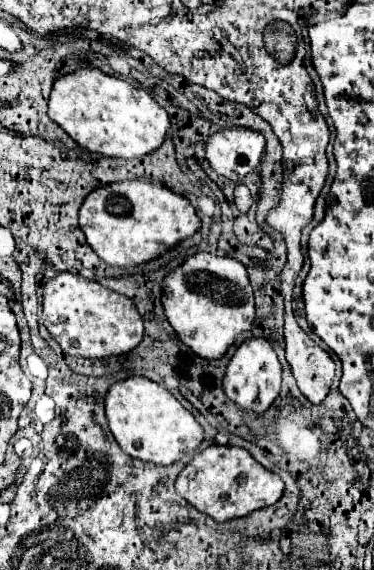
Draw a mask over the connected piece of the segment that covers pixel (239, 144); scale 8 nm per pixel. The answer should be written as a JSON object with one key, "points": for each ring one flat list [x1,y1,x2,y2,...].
{"points":[[228,126,206,142,206,158,214,172,234,182,258,168,266,140,260,132,244,126]]}

